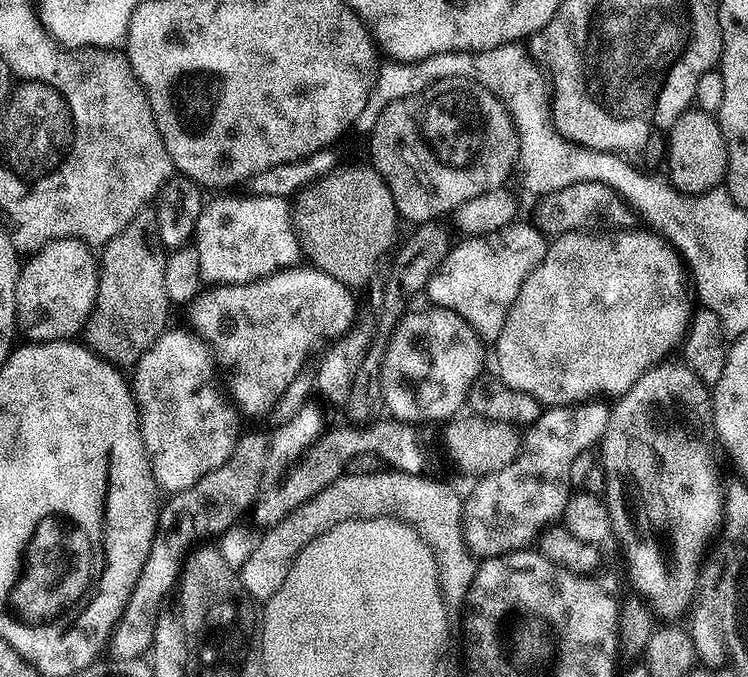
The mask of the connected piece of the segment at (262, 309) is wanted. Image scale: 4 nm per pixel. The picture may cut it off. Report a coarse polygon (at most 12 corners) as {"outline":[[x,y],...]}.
{"outline":[[311,266],[187,305],[245,417],[349,335],[353,289]]}

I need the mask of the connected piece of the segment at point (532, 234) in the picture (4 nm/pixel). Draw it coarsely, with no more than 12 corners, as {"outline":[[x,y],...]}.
{"outline":[[532,222],[453,243],[426,289],[495,342],[549,241]]}

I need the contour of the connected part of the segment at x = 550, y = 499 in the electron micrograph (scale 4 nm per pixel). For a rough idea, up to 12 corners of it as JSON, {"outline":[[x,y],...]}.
{"outline":[[607,403],[548,406],[510,466],[464,500],[477,558],[527,549],[559,521],[570,466]]}

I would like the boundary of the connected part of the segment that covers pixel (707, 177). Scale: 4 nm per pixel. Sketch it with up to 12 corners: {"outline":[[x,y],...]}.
{"outline":[[689,110],[666,141],[684,196],[723,185],[728,155],[713,113]]}

